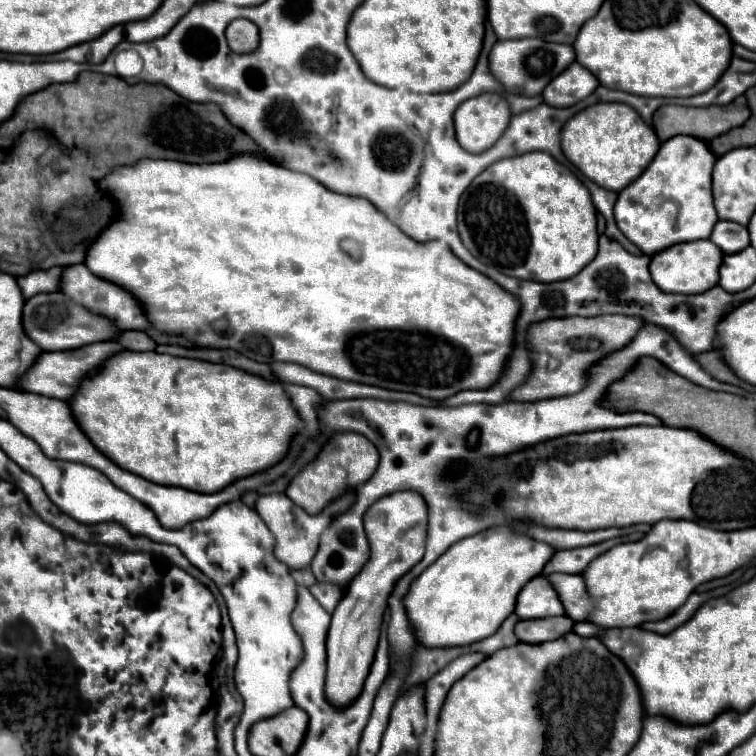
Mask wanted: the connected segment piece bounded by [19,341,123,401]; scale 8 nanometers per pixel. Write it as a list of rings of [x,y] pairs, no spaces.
[[[101,341],[101,343],[91,343],[79,349],[71,349],[71,351],[45,351],[37,357],[37,361],[25,371],[25,375],[19,381],[19,389],[27,391],[27,393],[35,393],[35,395],[45,395],[45,397],[55,397],[55,399],[63,399],[67,401],[73,393],[75,387],[79,385],[79,379],[89,373],[91,369],[95,369],[99,363],[103,363],[109,355],[121,351],[123,347],[113,343],[113,341]]]

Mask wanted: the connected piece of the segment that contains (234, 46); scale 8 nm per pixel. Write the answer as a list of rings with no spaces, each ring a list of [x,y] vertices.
[[[235,19],[233,23],[229,23],[229,27],[225,31],[225,37],[227,37],[227,43],[229,43],[231,51],[239,53],[239,55],[253,53],[259,45],[259,31],[247,19]]]

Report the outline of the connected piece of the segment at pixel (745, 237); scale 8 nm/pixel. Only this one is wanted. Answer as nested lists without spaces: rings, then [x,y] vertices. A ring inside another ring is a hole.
[[[719,221],[713,227],[713,233],[709,237],[723,253],[739,253],[739,249],[745,249],[749,245],[749,233],[747,227],[733,223],[733,221]]]

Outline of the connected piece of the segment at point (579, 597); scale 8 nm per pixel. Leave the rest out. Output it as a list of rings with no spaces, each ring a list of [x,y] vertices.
[[[551,573],[551,575],[543,575],[547,577],[547,581],[553,585],[553,589],[559,595],[559,601],[565,607],[565,615],[571,617],[573,621],[585,621],[591,603],[589,603],[589,595],[583,583],[581,575],[567,575],[567,573]]]

